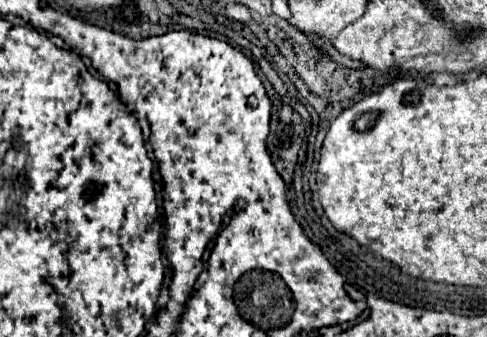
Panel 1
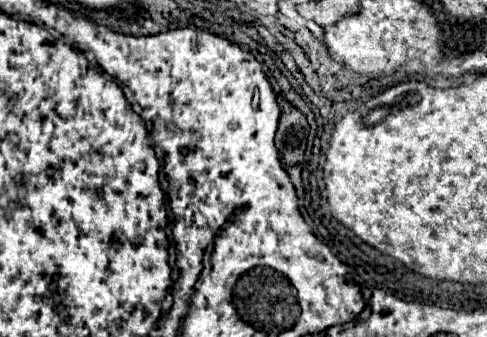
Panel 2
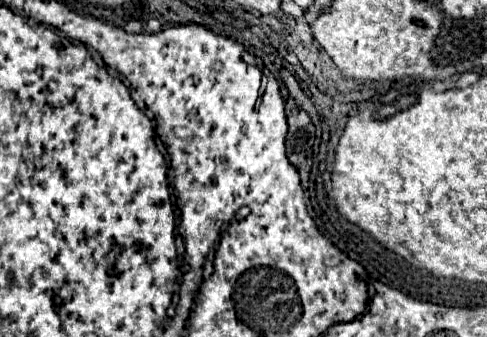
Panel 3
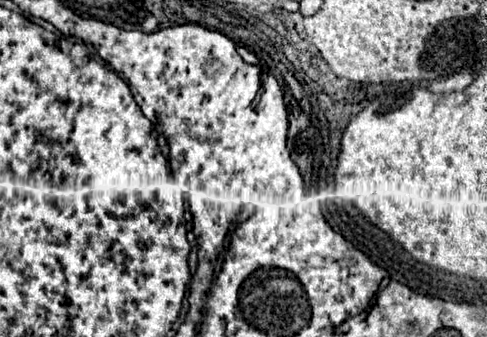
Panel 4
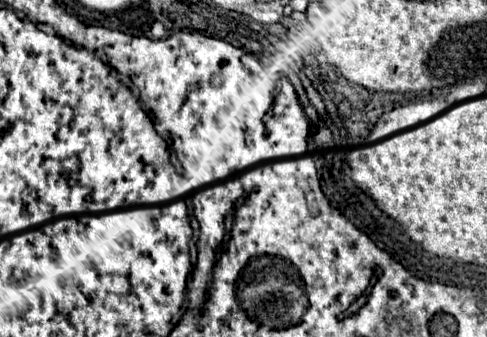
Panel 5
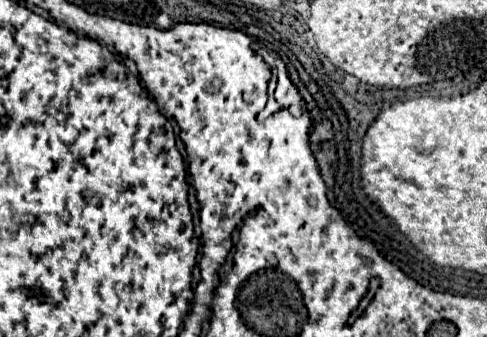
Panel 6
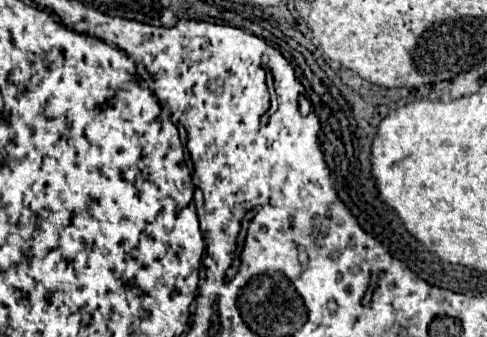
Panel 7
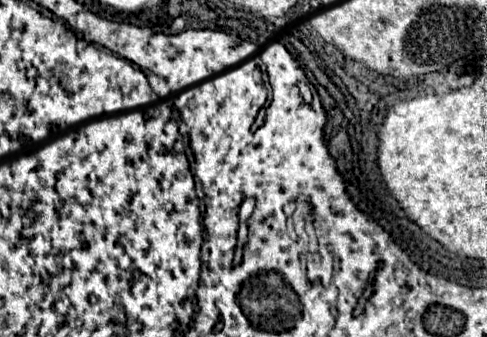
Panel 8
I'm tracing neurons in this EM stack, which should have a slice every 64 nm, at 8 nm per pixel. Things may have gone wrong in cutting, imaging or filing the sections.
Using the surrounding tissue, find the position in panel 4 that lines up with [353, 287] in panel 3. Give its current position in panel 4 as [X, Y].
[358, 287]

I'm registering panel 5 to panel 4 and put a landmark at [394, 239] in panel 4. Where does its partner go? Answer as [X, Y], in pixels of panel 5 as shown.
[390, 225]

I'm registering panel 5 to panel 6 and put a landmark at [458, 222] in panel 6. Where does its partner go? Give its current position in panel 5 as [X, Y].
[459, 210]

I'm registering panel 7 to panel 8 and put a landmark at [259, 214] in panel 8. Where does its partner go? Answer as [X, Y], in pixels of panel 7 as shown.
[263, 222]

